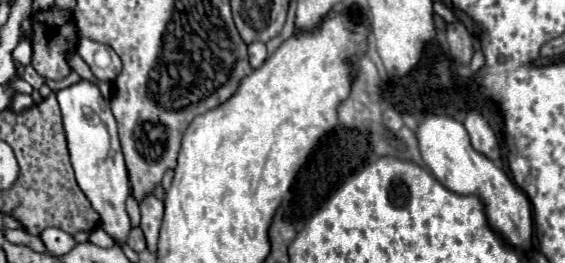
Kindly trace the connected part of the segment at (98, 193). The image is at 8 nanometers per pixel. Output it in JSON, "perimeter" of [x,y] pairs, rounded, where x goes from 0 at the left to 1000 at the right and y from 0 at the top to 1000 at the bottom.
{"perimeter":[[[142,300],[138,316],[99,346],[99,376],[106,392],[113,452],[120,582],[135,658],[135,696],[156,749],[166,802],[177,817],[181,840],[177,863],[202,909],[202,932],[216,939],[227,916],[227,886],[234,871],[223,810],[223,757],[230,741],[230,703],[219,589],[205,506],[205,460],[191,414],[191,384],[181,369],[177,338],[156,300]]]}

